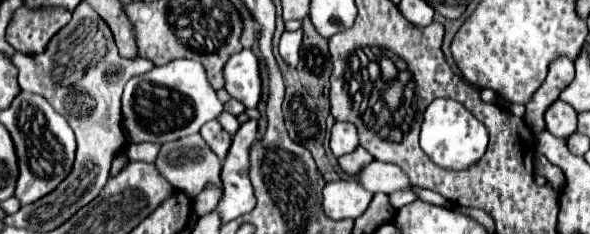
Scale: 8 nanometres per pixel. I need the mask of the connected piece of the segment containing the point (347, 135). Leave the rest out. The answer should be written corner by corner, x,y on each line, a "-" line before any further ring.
335,122
333,130
331,130
331,150
333,150
333,154
339,158
339,156
345,156
345,154
351,154
357,146
359,146
357,128
351,122

